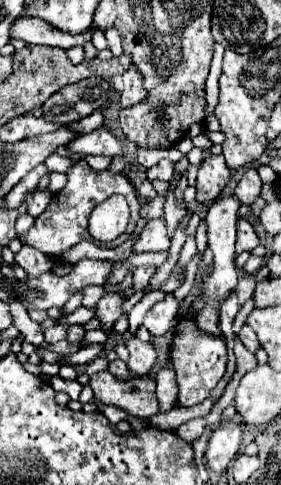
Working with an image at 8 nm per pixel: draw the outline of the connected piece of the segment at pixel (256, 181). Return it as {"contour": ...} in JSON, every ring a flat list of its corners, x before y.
{"contour":[[249,169,245,171,245,175,241,177,235,195,245,203,245,205,253,205,253,201,261,195,261,179,257,175,257,169]]}

